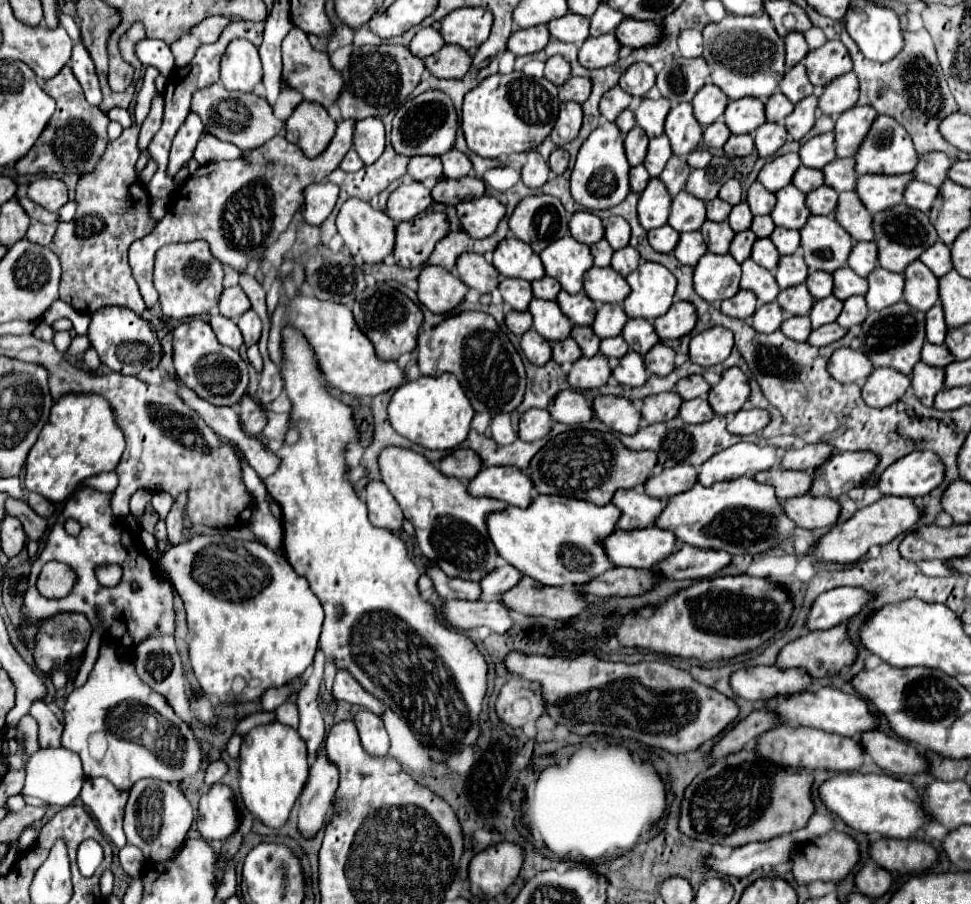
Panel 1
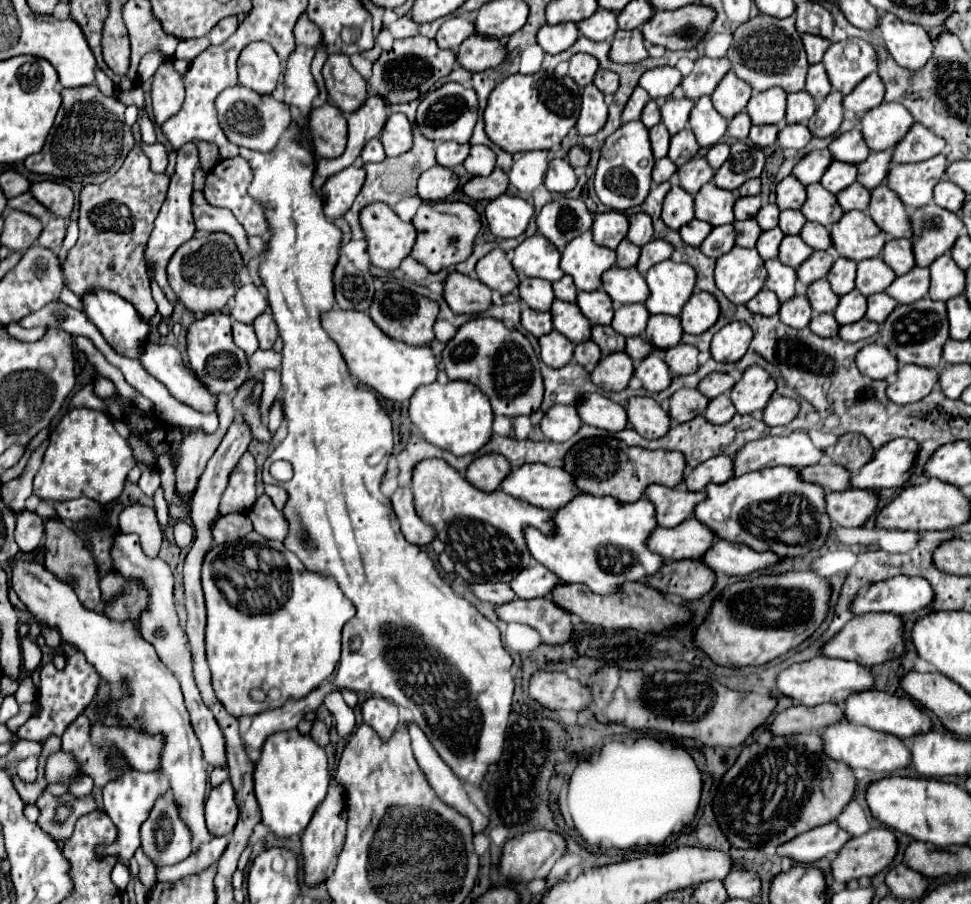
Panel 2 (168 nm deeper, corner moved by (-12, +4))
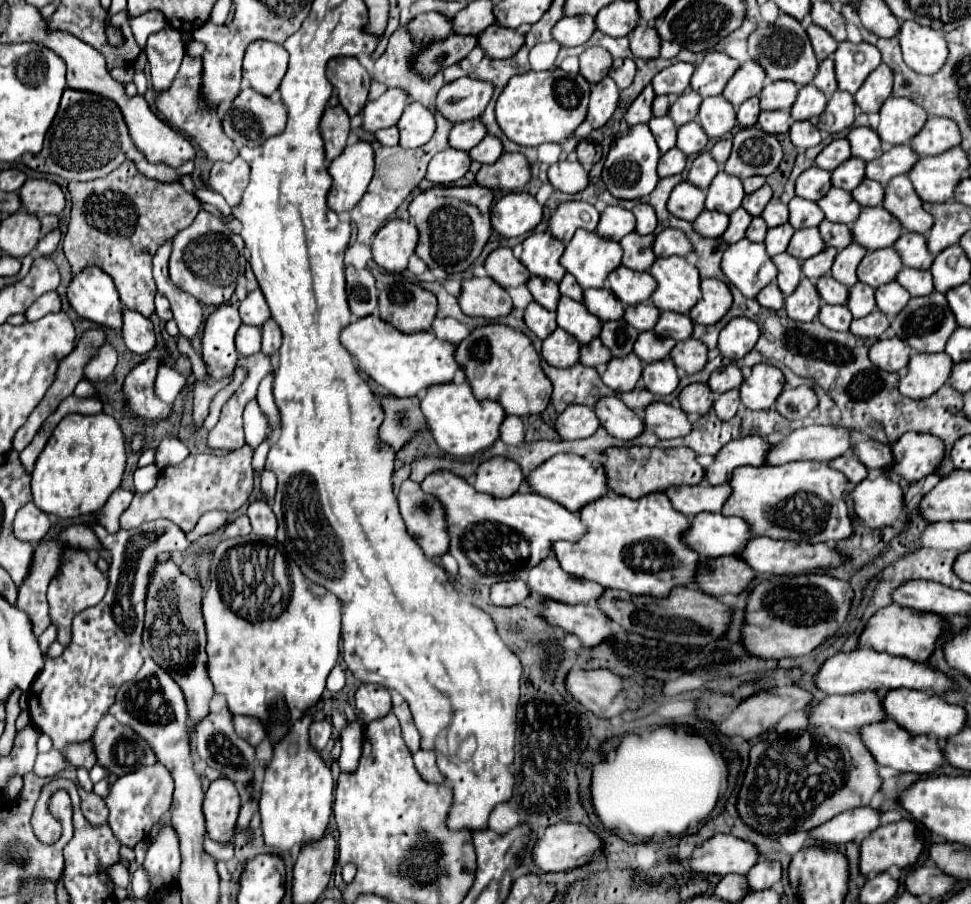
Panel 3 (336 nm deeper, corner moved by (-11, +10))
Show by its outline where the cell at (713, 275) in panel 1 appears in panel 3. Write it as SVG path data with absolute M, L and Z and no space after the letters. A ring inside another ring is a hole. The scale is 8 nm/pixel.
M741 239L727 247L721 259L721 271L729 283L749 299L753 299L777 275L777 267L765 253L765 245L749 239Z

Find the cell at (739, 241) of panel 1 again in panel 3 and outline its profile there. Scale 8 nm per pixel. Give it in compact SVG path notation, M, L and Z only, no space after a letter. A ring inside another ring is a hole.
M783 223L783 225L779 225L779 227L769 229L769 231L767 231L767 237L765 237L765 245L767 245L769 257L783 253L783 251L787 249L789 239L791 239L793 233L795 233L795 229L793 229L789 223Z

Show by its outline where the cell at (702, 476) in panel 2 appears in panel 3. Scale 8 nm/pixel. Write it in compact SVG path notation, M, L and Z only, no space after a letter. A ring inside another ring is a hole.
M747 437L727 443L715 455L715 461L705 469L705 481L709 485L721 485L731 477L735 467L763 465L763 455L767 453L767 447L771 447L771 443L757 437Z

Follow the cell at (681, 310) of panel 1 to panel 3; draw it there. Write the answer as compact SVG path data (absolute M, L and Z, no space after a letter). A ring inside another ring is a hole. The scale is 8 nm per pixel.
M703 279L701 281L701 299L689 311L693 323L713 325L717 323L731 307L731 291L719 279Z

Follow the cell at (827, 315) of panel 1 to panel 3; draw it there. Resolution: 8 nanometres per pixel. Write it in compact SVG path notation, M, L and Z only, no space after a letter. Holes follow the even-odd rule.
M855 283L849 289L849 299L847 299L847 309L851 311L851 315L855 319L865 317L873 311L873 307L875 307L875 289L863 283Z

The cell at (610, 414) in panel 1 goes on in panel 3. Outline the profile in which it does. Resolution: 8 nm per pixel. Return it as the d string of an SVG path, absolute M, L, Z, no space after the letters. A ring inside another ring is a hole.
M653 401L645 407L645 429L653 431L659 439L683 437L691 431L691 423L681 409L663 401Z

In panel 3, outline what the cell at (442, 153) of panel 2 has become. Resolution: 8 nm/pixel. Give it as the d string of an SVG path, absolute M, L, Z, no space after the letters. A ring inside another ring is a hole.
M481 121L459 123L459 125L453 125L453 129L449 133L449 147L455 147L459 151L469 151L485 135L487 135L487 131L485 131L485 127L483 127Z

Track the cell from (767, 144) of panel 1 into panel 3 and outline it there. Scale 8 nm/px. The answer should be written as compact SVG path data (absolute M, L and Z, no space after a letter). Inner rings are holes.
M809 121L791 123L789 137L791 137L791 143L799 149L809 149L809 147L815 147L821 143L821 135L819 135L817 127L811 125Z

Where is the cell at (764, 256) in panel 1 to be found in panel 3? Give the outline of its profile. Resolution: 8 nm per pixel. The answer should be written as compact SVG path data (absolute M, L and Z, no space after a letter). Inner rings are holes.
M799 229L791 237L787 253L797 257L799 261L805 261L805 259L813 257L815 253L819 253L821 249L825 249L825 243L819 235L819 229Z

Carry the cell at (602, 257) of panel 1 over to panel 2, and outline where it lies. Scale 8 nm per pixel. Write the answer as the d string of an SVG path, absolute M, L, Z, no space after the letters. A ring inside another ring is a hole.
M624 239L618 249L618 267L636 267L636 261L640 259L640 247L638 245L632 245L628 239Z

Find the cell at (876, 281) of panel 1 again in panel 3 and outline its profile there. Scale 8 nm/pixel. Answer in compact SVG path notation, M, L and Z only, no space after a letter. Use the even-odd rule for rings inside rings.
M901 269L895 277L895 281L905 287L913 297L919 297L919 295L929 295L933 293L933 279L931 279L931 273L929 271L923 271L923 269Z

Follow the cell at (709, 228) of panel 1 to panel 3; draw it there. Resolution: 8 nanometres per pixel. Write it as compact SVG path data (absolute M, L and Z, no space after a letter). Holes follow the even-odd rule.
M753 217L751 225L747 227L747 235L745 237L751 239L751 241L763 241L765 239L765 233L767 233L765 221L761 217Z

